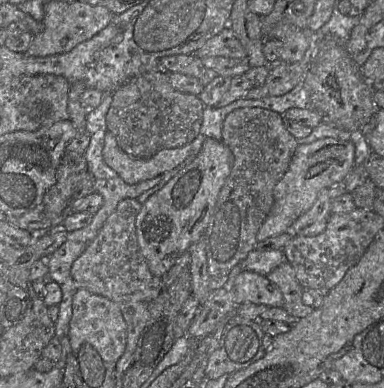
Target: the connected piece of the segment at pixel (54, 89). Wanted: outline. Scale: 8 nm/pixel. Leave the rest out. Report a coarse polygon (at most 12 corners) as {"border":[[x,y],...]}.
{"border":[[33,76],[16,91],[17,108],[49,126],[70,119],[70,83]]}

